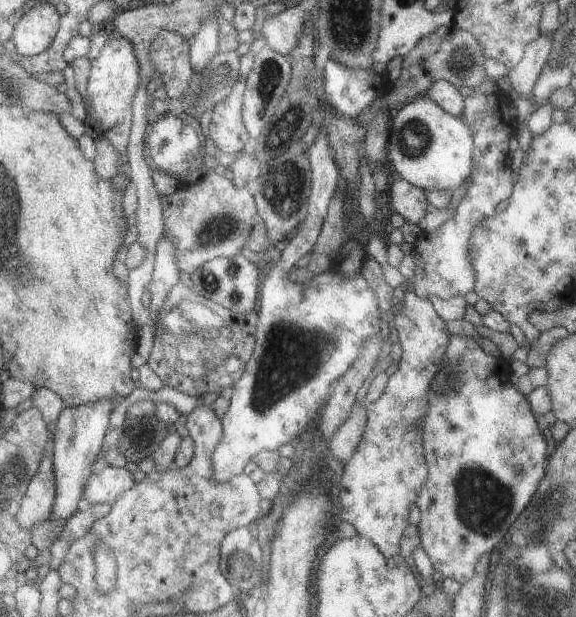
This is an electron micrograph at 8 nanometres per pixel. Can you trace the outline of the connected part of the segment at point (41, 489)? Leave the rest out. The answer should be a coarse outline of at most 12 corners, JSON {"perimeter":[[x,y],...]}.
{"perimeter":[[42,456],[20,500],[16,522],[30,530],[50,518],[54,466]]}

